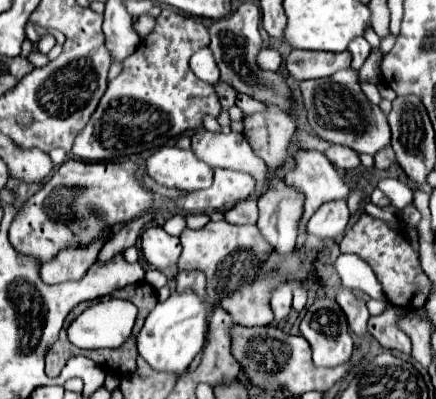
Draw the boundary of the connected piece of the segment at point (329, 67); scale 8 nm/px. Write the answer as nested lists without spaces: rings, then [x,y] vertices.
[[[292,51],[286,57],[286,69],[296,81],[330,77],[340,69],[350,67],[350,51],[328,53],[328,51]]]

